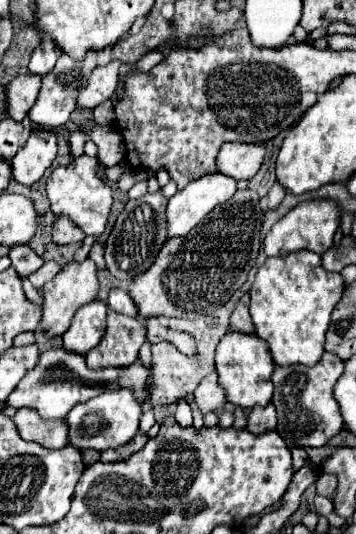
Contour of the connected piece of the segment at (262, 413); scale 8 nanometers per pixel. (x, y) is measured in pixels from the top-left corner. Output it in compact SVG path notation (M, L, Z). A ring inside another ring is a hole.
M269 402L267 406L255 406L249 412L249 422L247 422L247 430L253 434L261 434L265 430L273 430L277 424L277 414L273 408L273 402Z

